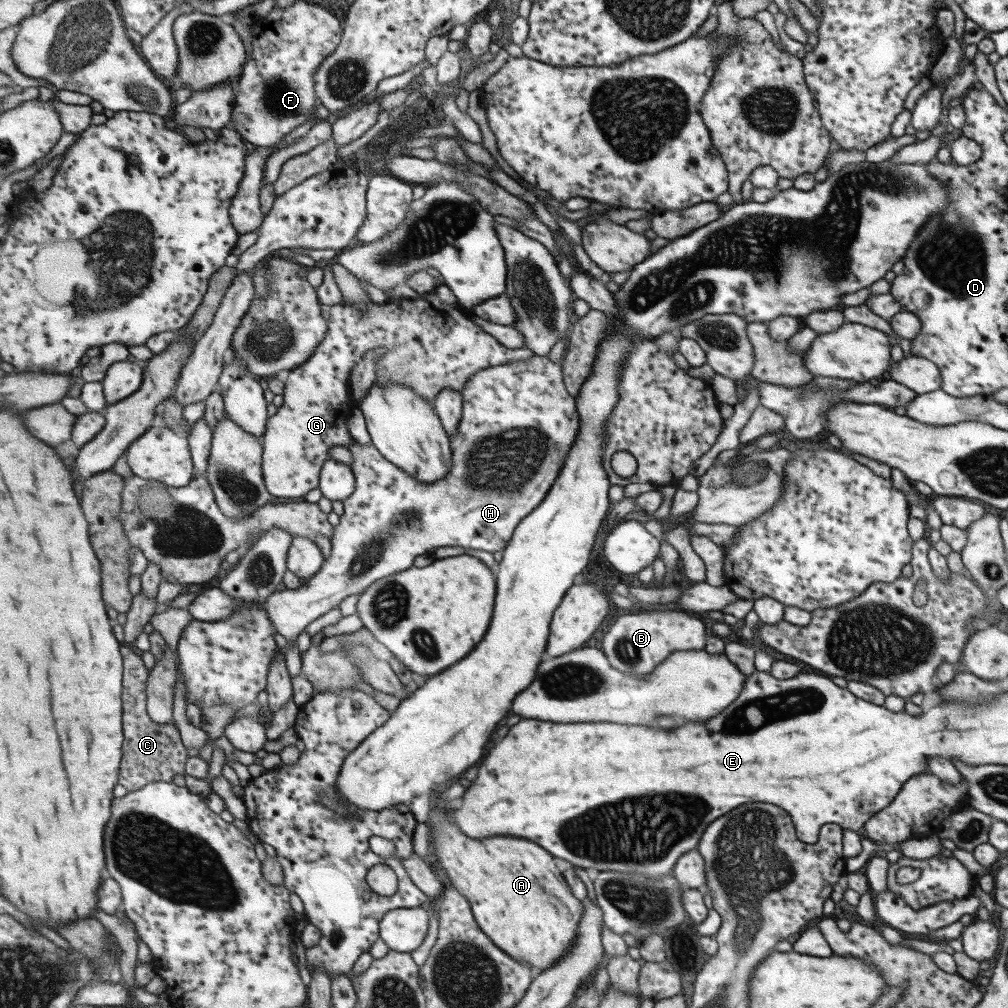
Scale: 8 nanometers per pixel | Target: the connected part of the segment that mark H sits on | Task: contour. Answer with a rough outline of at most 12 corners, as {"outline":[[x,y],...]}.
{"outline":[[559,362],[469,379],[453,468],[348,446],[324,567],[263,603],[287,644],[447,546],[503,552],[579,421]]}

